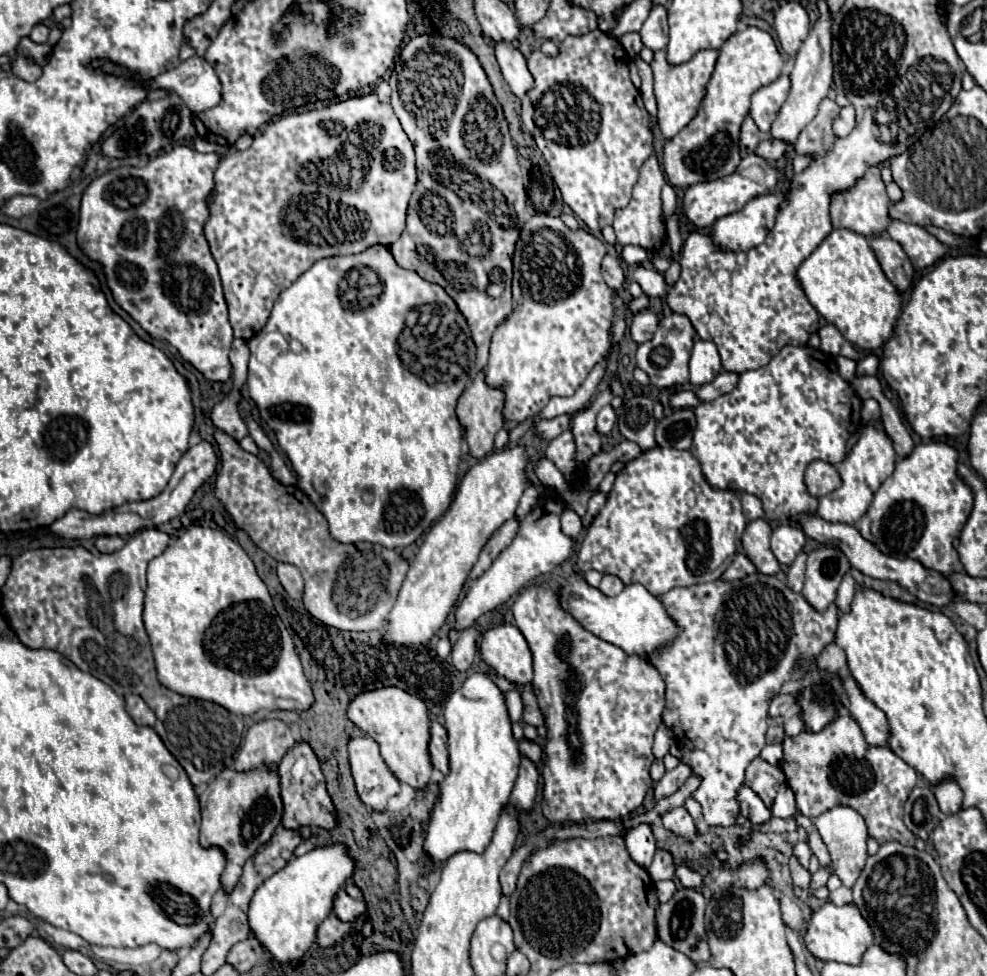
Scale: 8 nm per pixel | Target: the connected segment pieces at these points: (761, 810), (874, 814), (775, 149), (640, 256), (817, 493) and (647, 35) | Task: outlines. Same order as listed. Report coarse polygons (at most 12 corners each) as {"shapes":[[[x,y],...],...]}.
{"shapes":[[[749,786],[739,790],[741,814],[751,824],[767,824],[771,808]],[[851,716],[783,740],[803,816],[851,806],[879,844],[913,846],[917,772]],[[765,138],[755,154],[777,162],[785,154],[785,142]],[[626,245],[621,253],[628,264],[642,264],[652,253],[641,247]],[[815,460],[805,470],[805,486],[815,498],[839,484],[837,468]],[[653,6],[641,40],[653,52],[667,46],[665,6]]]}

